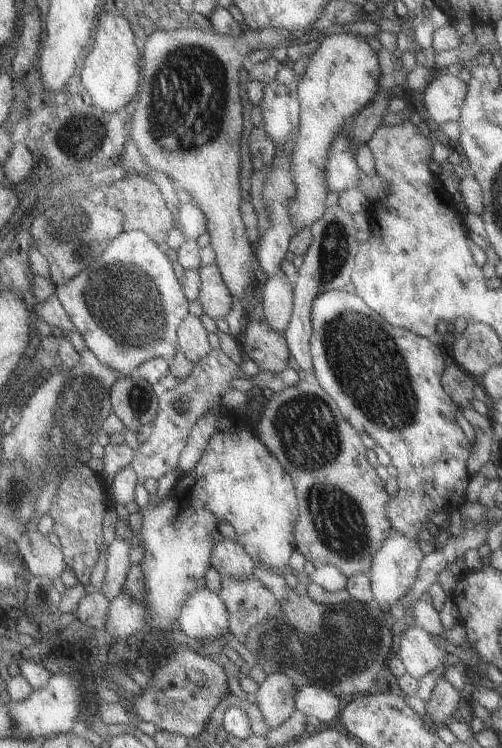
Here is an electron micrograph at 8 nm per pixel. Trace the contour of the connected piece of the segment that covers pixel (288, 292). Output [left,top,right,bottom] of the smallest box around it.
[259,275,292,334]

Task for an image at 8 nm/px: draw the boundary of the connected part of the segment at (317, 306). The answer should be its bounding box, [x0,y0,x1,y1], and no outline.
[308,289,471,541]

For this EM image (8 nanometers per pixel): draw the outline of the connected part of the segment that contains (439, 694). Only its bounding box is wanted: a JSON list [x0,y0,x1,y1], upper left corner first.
[421,675,460,732]

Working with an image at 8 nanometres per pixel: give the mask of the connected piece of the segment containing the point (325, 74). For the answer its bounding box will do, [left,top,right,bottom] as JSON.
[288,32,380,231]

